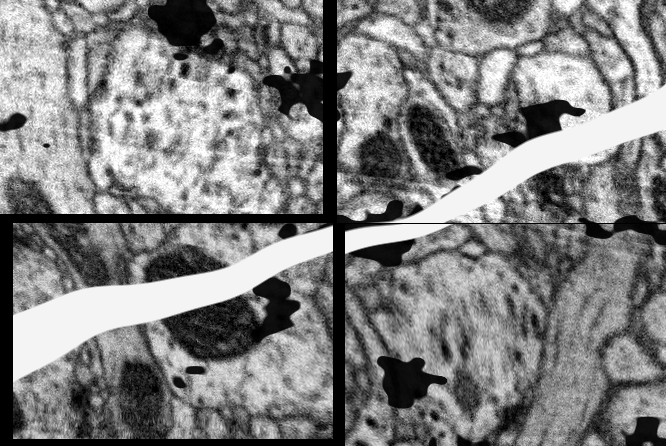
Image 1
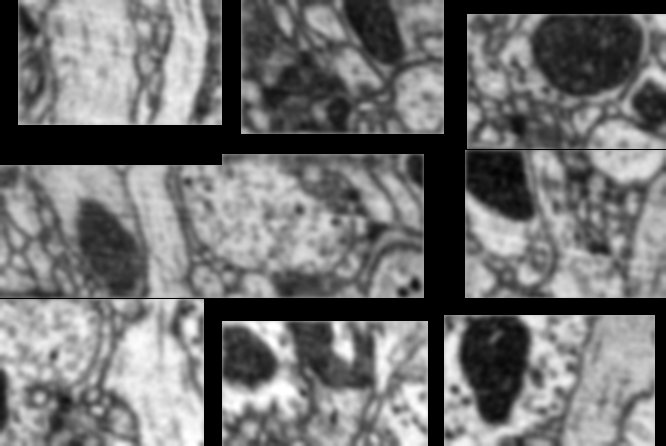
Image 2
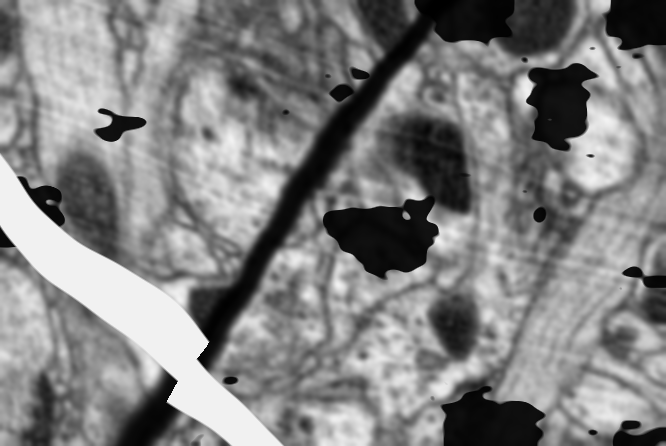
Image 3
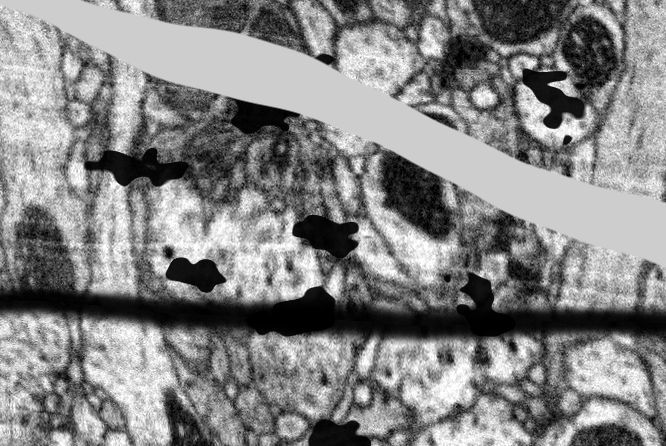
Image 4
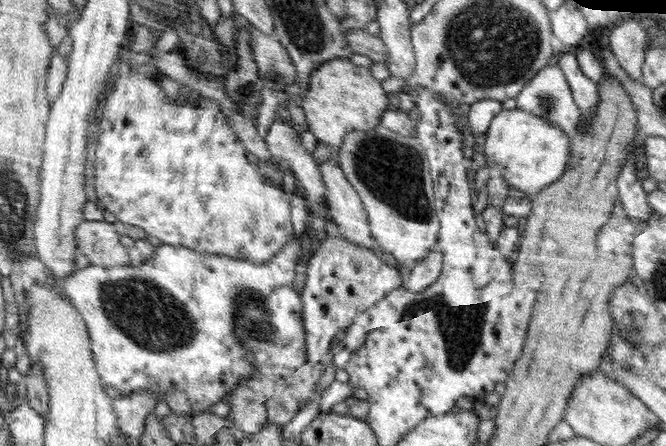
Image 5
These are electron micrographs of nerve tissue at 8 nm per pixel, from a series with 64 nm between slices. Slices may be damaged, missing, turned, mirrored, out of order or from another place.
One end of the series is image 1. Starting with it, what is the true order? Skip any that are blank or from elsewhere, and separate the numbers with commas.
1, 3, 5, 2, 4

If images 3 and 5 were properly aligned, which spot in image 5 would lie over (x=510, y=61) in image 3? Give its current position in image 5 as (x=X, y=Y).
(x=471, y=92)

